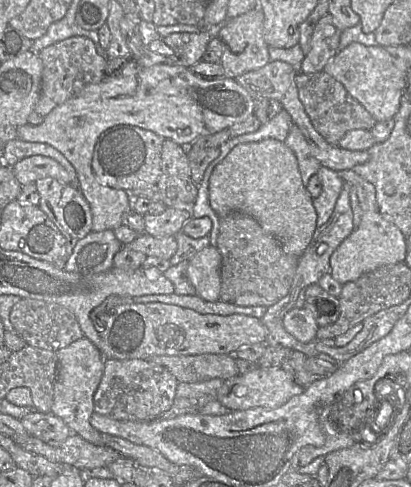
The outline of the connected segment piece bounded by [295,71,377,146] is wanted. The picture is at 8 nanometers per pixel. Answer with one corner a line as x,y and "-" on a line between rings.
324,71
311,74
298,72
295,83
299,99
312,125
331,145
338,146
342,137
351,130
371,130
377,123
371,114
349,94
342,83

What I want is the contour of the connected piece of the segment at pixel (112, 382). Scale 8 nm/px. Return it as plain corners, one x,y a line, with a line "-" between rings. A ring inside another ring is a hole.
103,359
103,373
93,396
94,412
121,421
153,420
173,404
178,381
165,367
144,359

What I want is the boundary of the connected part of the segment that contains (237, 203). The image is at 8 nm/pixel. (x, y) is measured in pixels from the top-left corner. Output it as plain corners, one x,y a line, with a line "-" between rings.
273,138
238,144
231,149
210,175
208,198
219,217
232,211
252,216
266,233
280,242
286,253
298,257
317,227
313,198
303,185
297,158
284,142

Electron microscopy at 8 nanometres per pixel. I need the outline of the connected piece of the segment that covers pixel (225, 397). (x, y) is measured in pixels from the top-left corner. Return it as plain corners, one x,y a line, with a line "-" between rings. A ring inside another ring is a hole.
258,366
252,371
237,374
224,380
218,390
217,400
231,411
256,407
275,408
285,403
292,396
300,394
303,389
280,366
267,368

